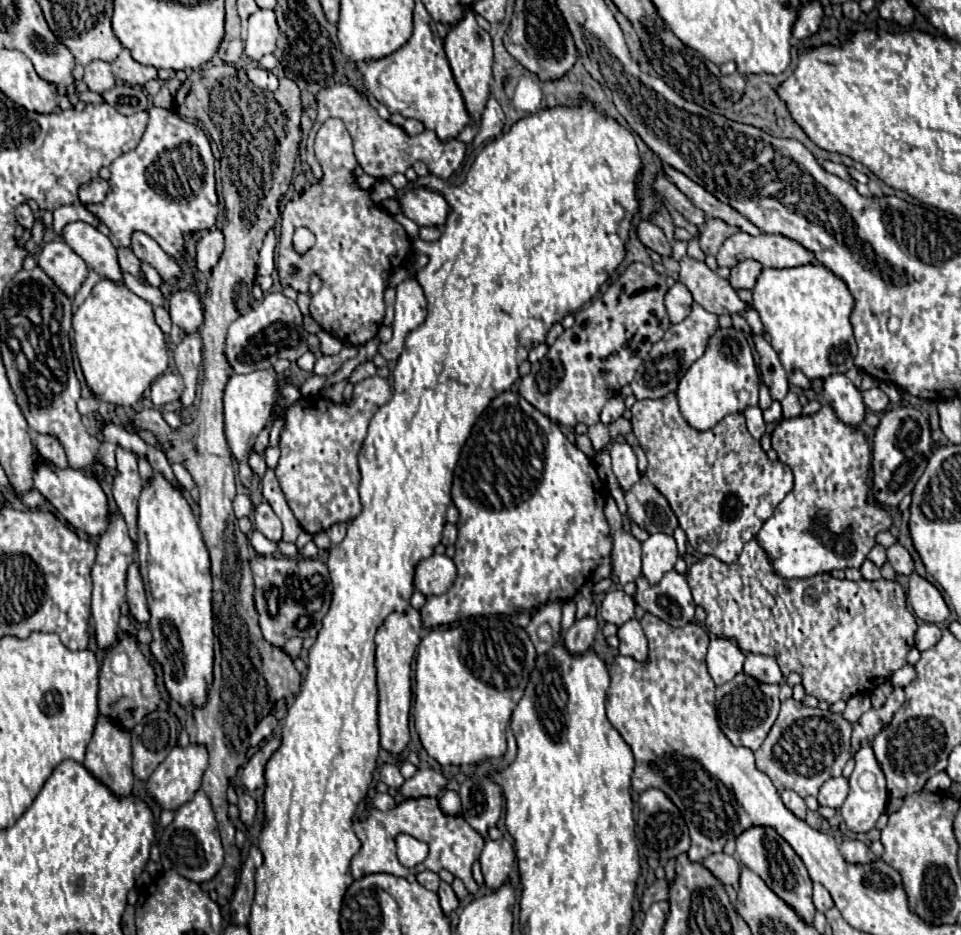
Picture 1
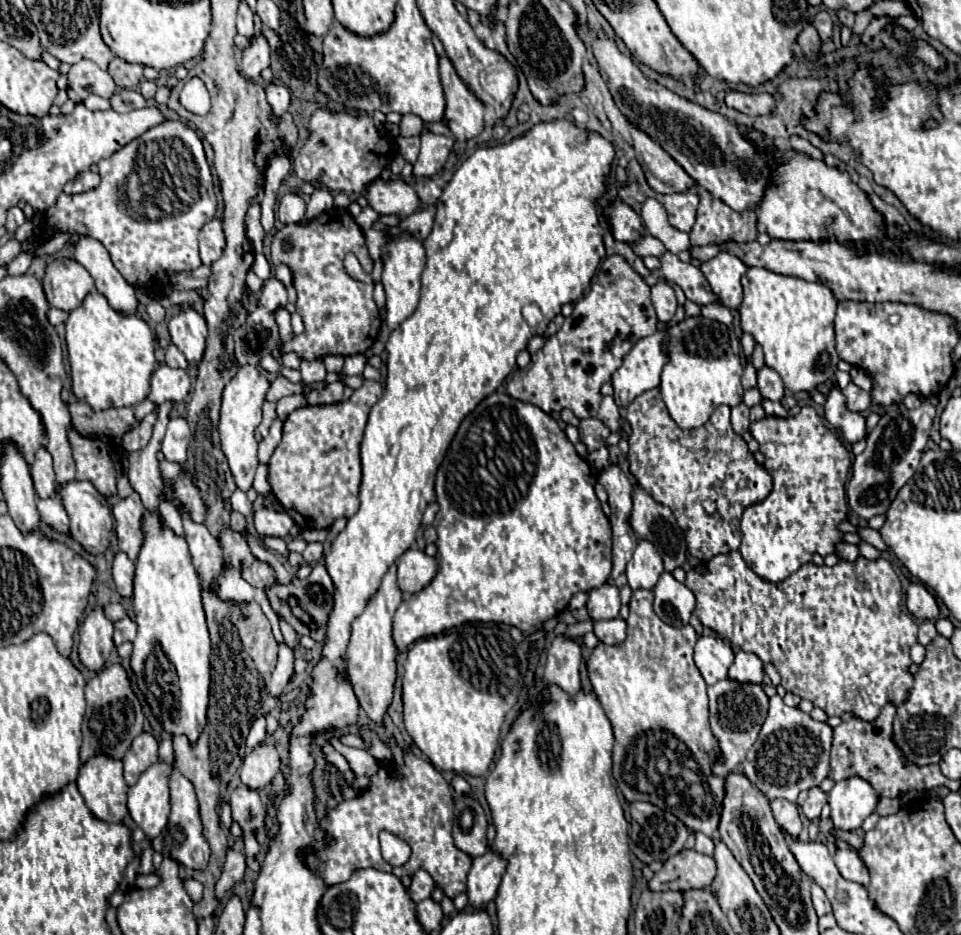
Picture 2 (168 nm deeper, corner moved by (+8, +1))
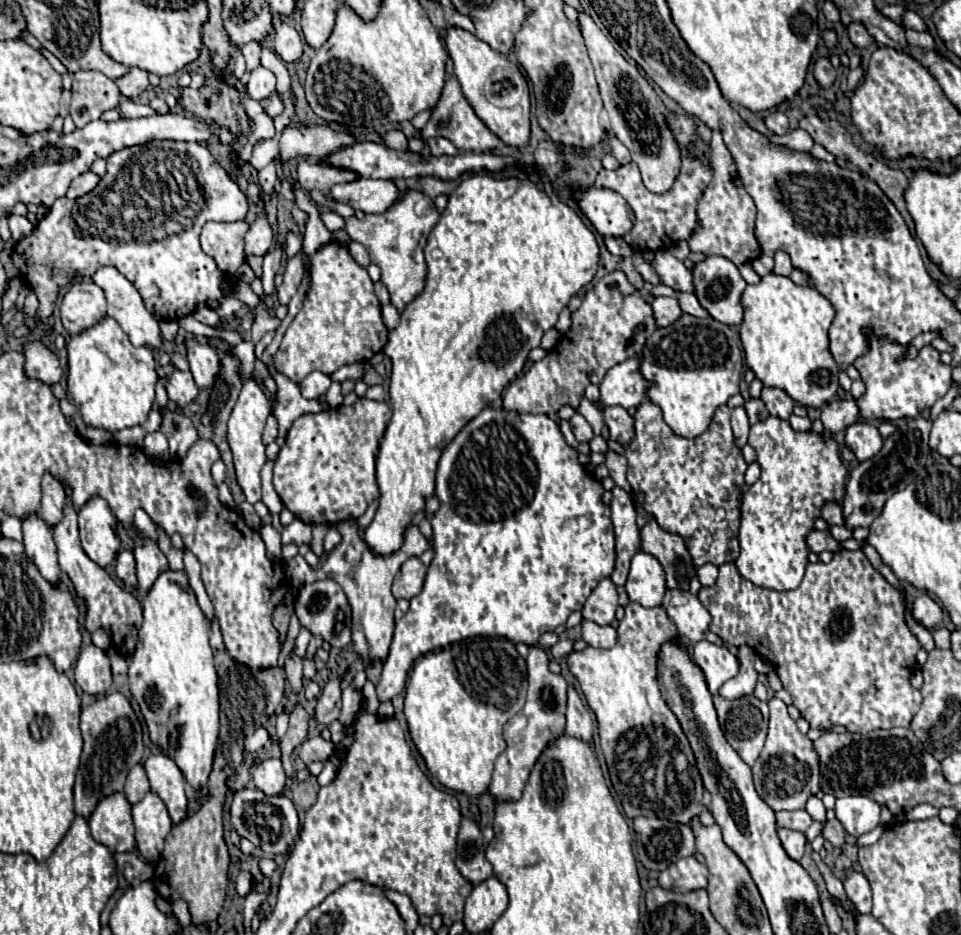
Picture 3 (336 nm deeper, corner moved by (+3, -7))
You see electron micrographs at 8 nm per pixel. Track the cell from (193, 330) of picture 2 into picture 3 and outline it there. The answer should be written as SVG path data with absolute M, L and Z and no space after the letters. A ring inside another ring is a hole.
M187 340L187 360L191 364L191 374L197 382L197 386L209 388L221 370L217 352L209 344L199 344L197 340Z

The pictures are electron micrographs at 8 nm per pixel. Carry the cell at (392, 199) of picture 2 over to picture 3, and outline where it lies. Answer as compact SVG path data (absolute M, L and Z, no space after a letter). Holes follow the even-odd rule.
M357 178L353 182L337 184L331 190L331 198L335 202L345 202L355 210L365 214L381 214L385 212L397 198L399 190L391 180L371 180Z

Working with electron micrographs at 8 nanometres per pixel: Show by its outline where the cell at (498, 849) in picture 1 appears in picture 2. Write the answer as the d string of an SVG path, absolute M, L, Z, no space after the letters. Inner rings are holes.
M488 848L486 854L482 854L480 858L472 860L466 892L468 892L468 902L474 908L484 908L496 896L506 864L508 862L492 848Z

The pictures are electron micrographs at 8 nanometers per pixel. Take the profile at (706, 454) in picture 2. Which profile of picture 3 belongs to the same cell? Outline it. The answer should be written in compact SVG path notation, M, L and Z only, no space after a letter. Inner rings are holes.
M649 400L641 402L637 414L635 414L635 438L627 446L627 480L637 496L637 502L645 508L649 516L655 518L655 522L671 534L677 534L683 538L693 564L699 568L707 562L721 566L725 562L733 562L739 556L739 492L743 486L743 476L747 470L747 464L743 460L741 450L733 442L731 422L729 422L731 410L727 406L719 406L713 414L713 420L709 428L699 434L697 438L681 438L669 430L665 420L661 418L661 410L653 406Z

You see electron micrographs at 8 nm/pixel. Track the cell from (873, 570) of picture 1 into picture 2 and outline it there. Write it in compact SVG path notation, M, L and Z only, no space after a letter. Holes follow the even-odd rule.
M842 542L838 546L838 556L844 558L844 560L848 560L848 562L856 562L860 558L860 550L858 550L858 546L852 546L848 542Z

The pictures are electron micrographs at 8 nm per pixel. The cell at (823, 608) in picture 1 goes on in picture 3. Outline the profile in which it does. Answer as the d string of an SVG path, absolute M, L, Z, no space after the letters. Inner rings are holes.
M841 550L841 554L835 554L833 560L829 564L823 564L823 562L815 562L815 564L809 564L807 570L805 570L805 578L801 582L801 586L797 590L785 590L785 592L775 592L775 590L765 590L765 588L757 588L755 584L751 584L749 580L745 580L733 562L727 562L727 564L721 564L719 566L719 578L715 582L715 586L709 586L709 588L703 588L699 592L699 600L701 604L709 610L709 614L713 616L713 622L711 622L711 632L719 634L725 644L729 646L741 646L741 644L747 644L749 648L753 648L761 658L765 658L767 662L773 664L775 672L779 674L781 682L783 682L783 688L791 694L793 698L793 706L801 712L801 716L809 722L811 728L829 728L829 726L843 726L847 728L847 732L857 732L857 734L865 734L865 732L871 732L871 730L877 730L877 728L895 728L895 726L909 726L911 724L911 718L913 714L919 710L921 706L921 692L915 690L911 684L909 684L909 676L915 668L915 654L921 650L921 644L919 640L911 634L911 630L907 628L905 624L905 606L901 602L901 596L899 592L871 566L871 562L867 560L867 556L861 552L861 550Z

